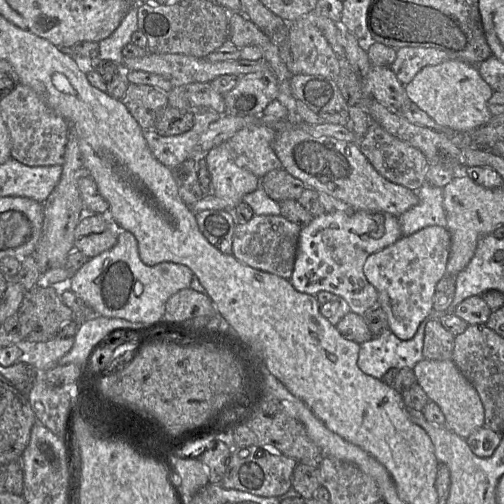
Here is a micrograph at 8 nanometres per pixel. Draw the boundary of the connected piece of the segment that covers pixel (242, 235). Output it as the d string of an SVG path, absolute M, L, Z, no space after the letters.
M254 215L249 221L238 223L233 235L233 256L242 263L290 280L295 264L301 227L282 215Z

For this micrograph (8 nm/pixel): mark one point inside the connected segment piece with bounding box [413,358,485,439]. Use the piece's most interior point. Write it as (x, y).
(444, 383)

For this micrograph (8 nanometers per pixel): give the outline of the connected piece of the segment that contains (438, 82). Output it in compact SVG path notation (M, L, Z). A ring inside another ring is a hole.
M453 59L425 66L405 85L406 93L416 106L438 124L458 132L470 132L493 117L488 109L488 100L494 91L481 77L477 67Z

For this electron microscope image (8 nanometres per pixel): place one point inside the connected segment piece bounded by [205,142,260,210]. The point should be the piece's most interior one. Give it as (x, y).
(230, 182)

